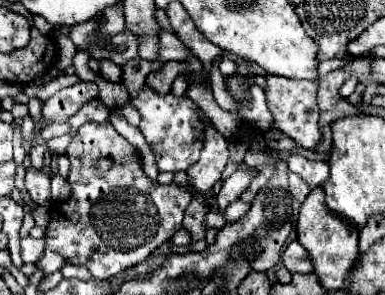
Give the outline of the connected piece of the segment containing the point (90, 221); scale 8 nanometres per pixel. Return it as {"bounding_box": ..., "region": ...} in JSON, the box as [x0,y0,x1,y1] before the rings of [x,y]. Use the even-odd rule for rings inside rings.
{"bounding_box":[36,123,192,279],"region":[[[84,123],[70,141],[66,155],[70,159],[68,183],[72,187],[72,195],[68,201],[56,203],[56,217],[52,217],[46,227],[46,251],[36,263],[44,277],[68,263],[88,267],[96,279],[114,277],[124,269],[144,261],[156,247],[168,241],[182,227],[184,209],[190,203],[192,193],[174,181],[168,185],[152,181],[142,169],[142,155],[134,145],[118,135],[112,123]]]}

